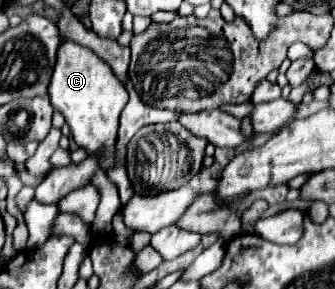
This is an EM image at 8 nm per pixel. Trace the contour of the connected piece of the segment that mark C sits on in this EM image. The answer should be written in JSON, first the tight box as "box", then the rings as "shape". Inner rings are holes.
{"box":[47,39,129,171],"shape":[[[63,39],[57,49],[57,61],[47,95],[51,105],[65,117],[73,141],[87,149],[89,155],[99,155],[103,171],[113,167],[119,115],[129,101],[129,93],[125,85],[115,77],[113,69],[99,55],[93,55],[89,47],[83,47],[71,39]]]}

